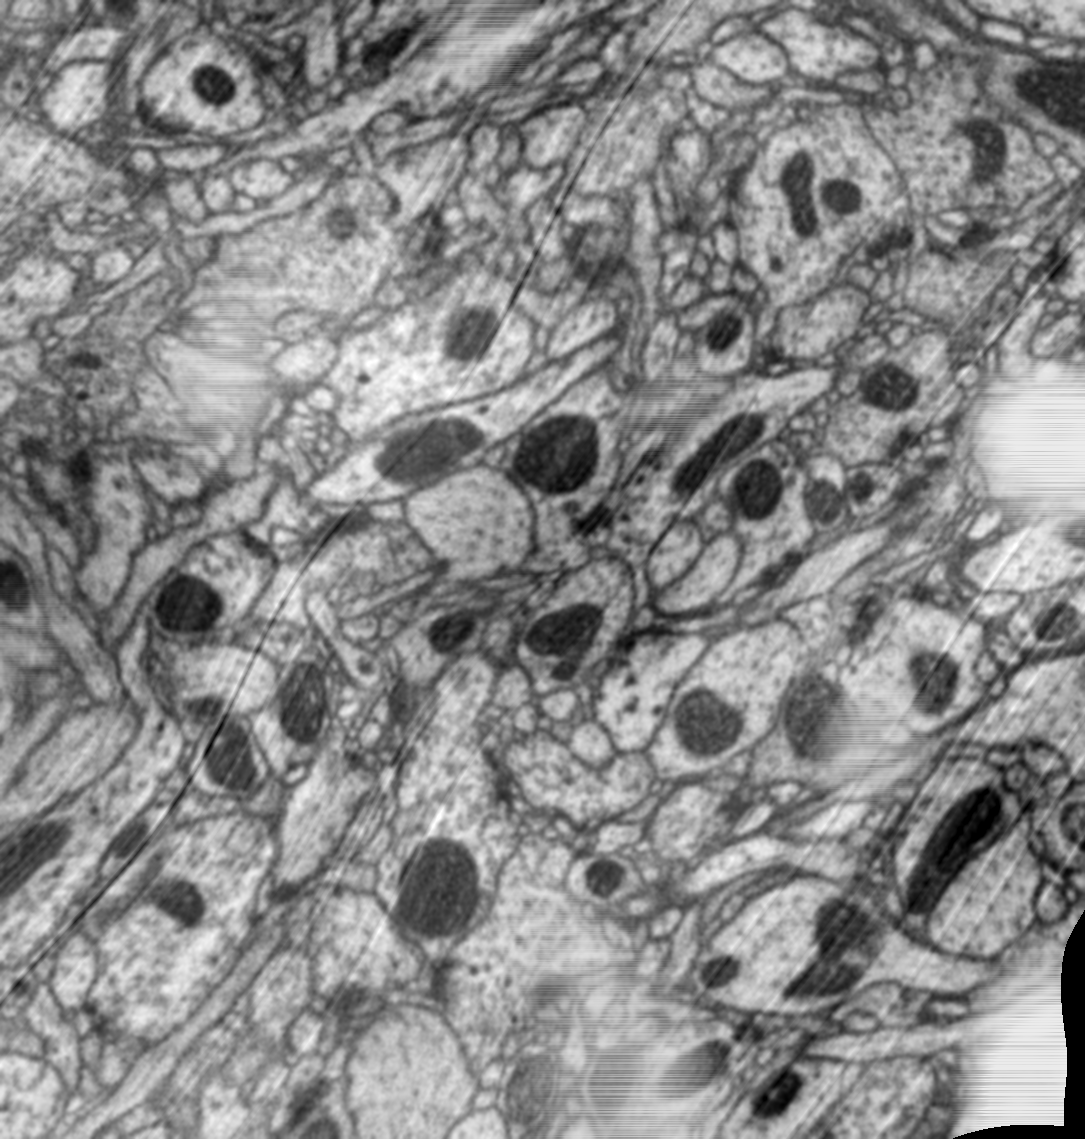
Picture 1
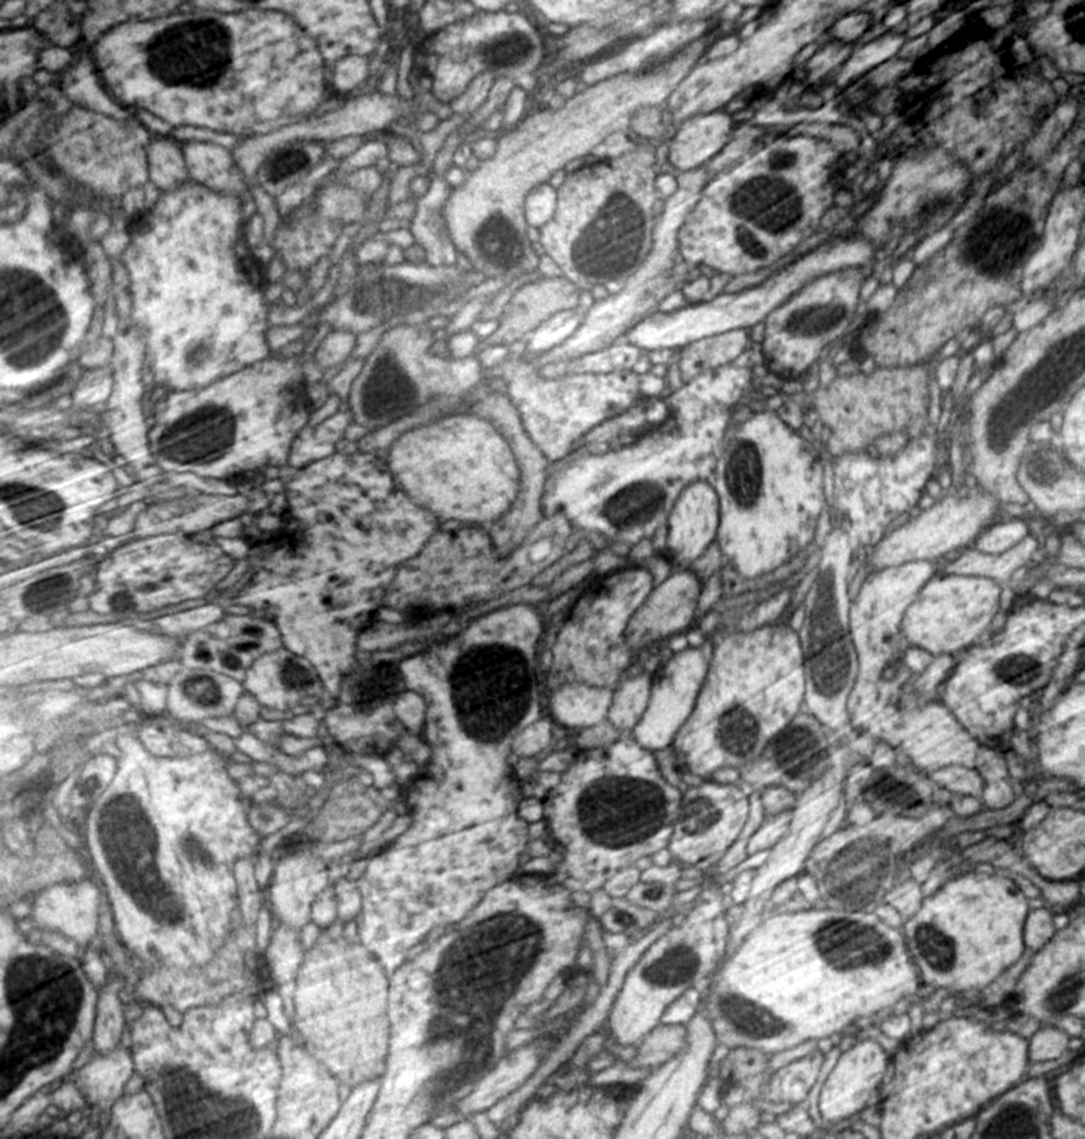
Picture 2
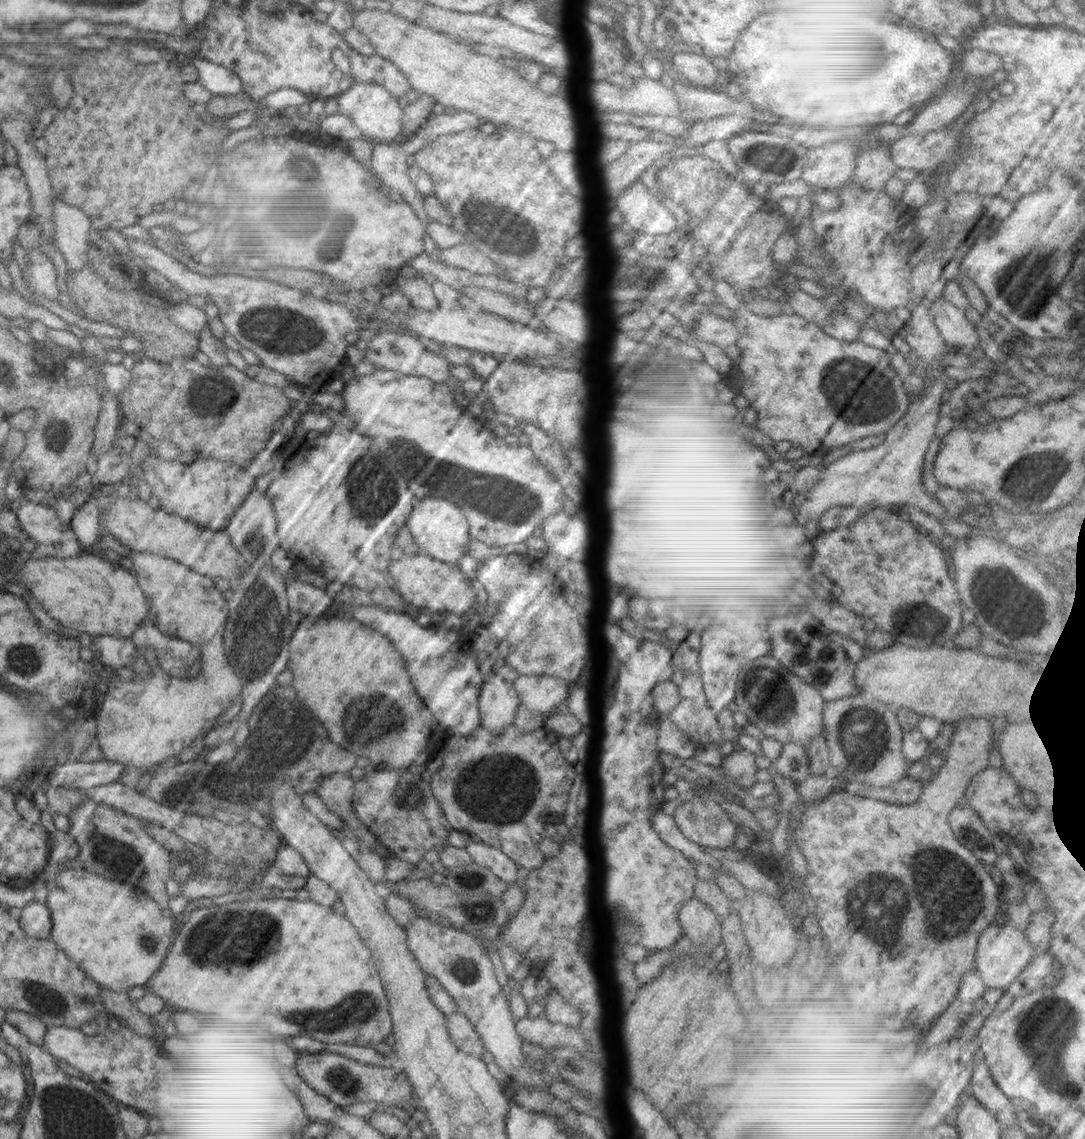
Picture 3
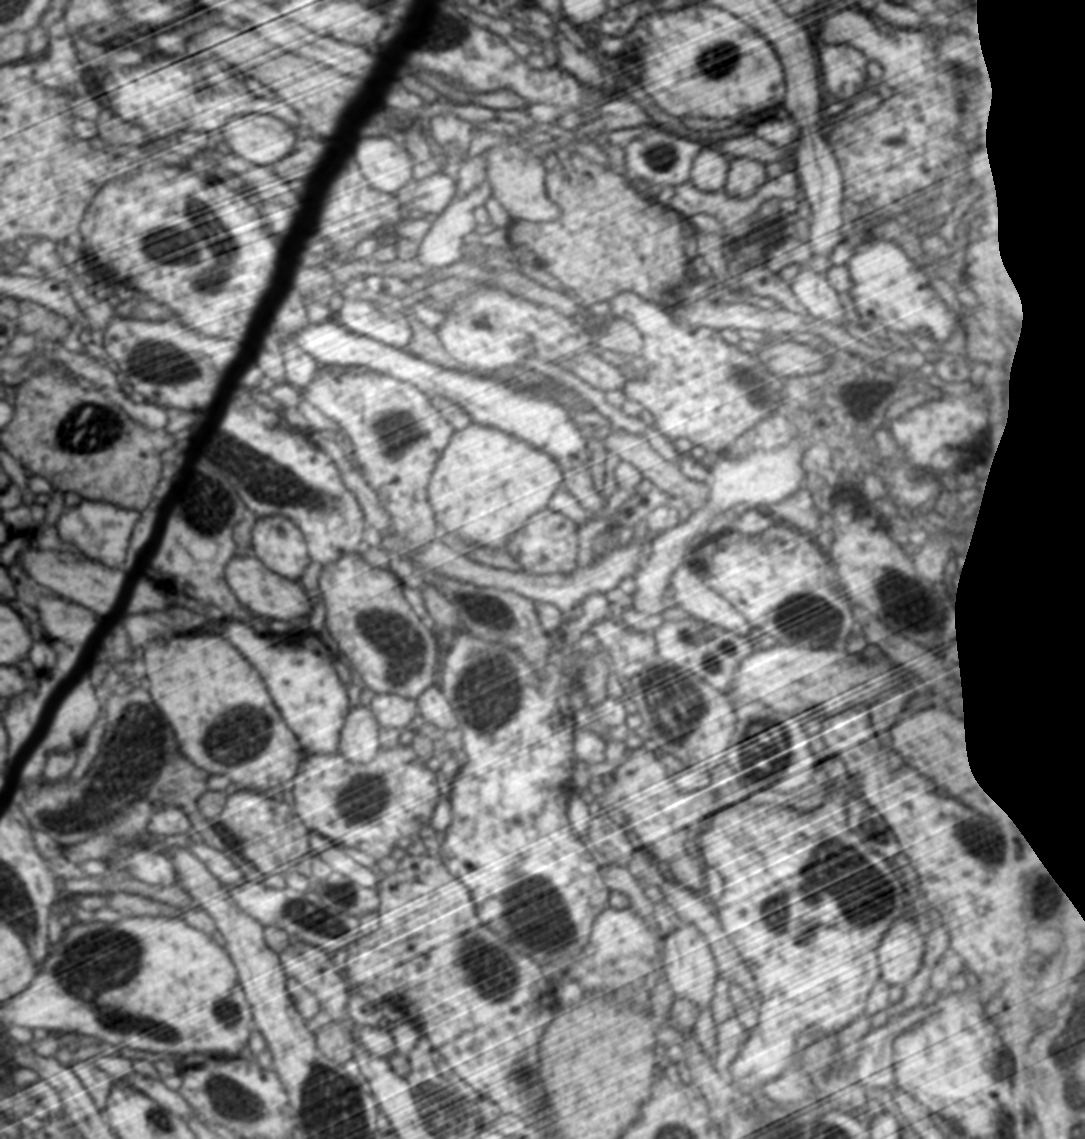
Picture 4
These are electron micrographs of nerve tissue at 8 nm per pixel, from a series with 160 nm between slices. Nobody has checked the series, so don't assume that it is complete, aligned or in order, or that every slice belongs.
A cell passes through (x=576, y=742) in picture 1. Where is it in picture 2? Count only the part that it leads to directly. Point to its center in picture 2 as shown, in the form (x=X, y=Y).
(x=630, y=698)

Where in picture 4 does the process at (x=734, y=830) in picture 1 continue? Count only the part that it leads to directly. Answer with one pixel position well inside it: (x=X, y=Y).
(x=228, y=873)

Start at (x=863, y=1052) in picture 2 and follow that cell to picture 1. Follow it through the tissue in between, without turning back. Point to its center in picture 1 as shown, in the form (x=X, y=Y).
(x=767, y=1122)

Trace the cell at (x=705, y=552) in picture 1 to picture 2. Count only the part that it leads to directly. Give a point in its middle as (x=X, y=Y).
(x=672, y=607)

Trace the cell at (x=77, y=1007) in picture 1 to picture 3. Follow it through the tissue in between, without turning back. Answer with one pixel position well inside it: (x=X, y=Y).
(x=1003, y=954)

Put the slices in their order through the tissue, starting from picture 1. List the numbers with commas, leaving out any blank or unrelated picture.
1, 4, 3, 2

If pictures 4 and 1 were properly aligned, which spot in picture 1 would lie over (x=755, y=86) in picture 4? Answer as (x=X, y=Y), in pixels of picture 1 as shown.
(x=164, y=102)

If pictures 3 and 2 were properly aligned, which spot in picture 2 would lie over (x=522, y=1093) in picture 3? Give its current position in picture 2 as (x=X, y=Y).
(x=595, y=1100)

